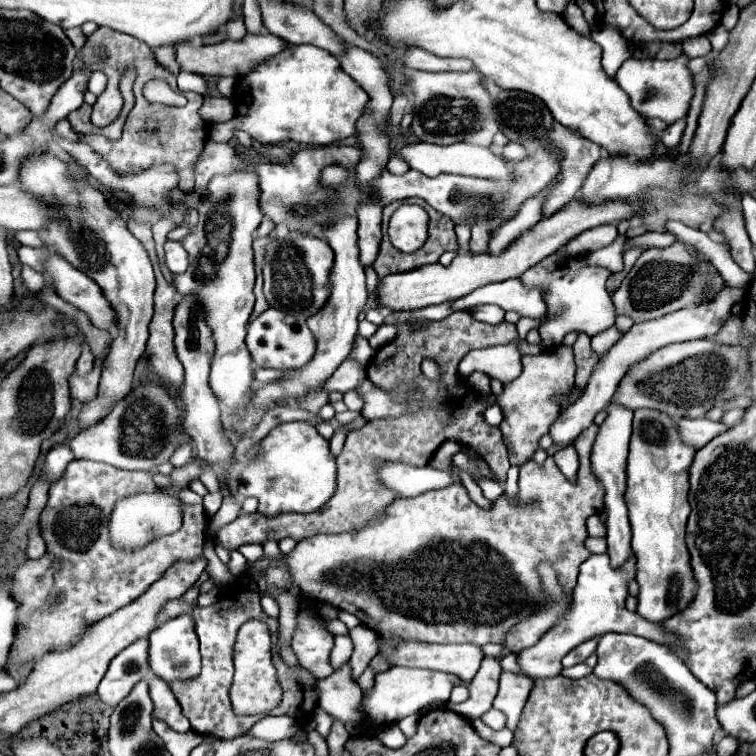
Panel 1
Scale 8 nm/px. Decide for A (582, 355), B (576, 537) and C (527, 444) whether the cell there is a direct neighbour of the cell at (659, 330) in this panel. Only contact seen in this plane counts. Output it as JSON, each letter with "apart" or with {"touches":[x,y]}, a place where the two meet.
{"A":{"touches":[590,374]},"B":{"touches":[582,432]},"C":{"touches":[554,421]}}

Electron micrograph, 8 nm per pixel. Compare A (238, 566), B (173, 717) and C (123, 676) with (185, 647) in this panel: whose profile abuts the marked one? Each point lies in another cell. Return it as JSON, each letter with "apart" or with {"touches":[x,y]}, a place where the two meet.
{"A":"apart","B":{"touches":[160,678]},"C":{"touches":[148,657]}}

